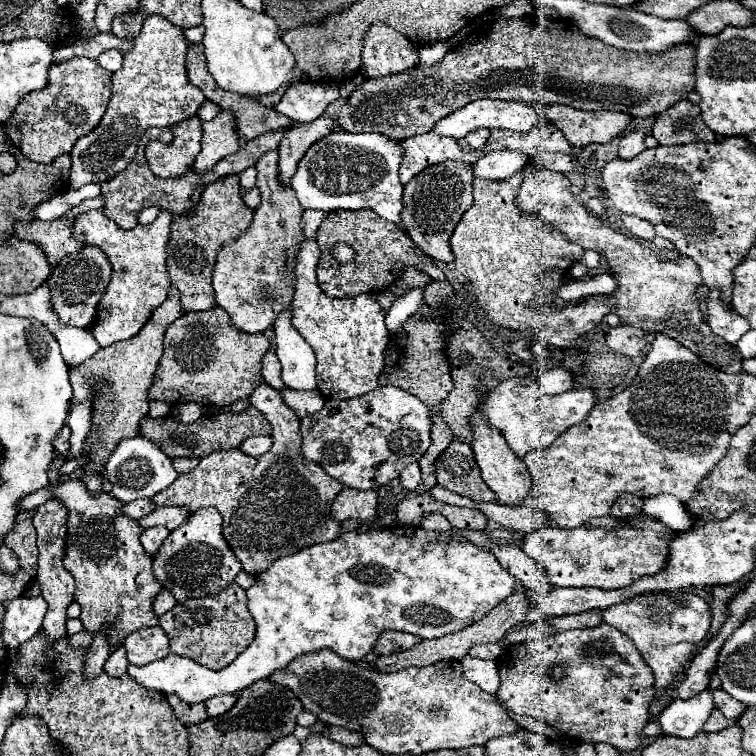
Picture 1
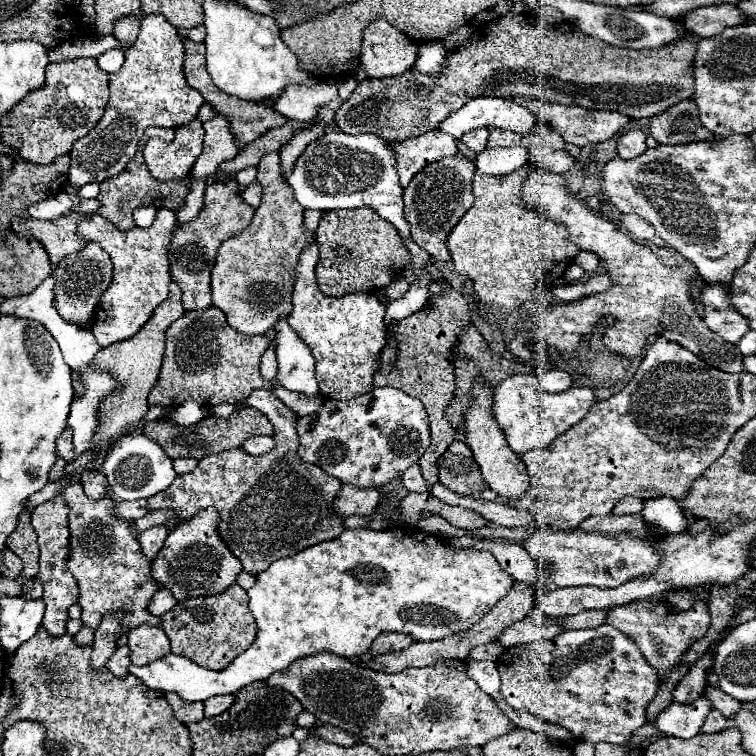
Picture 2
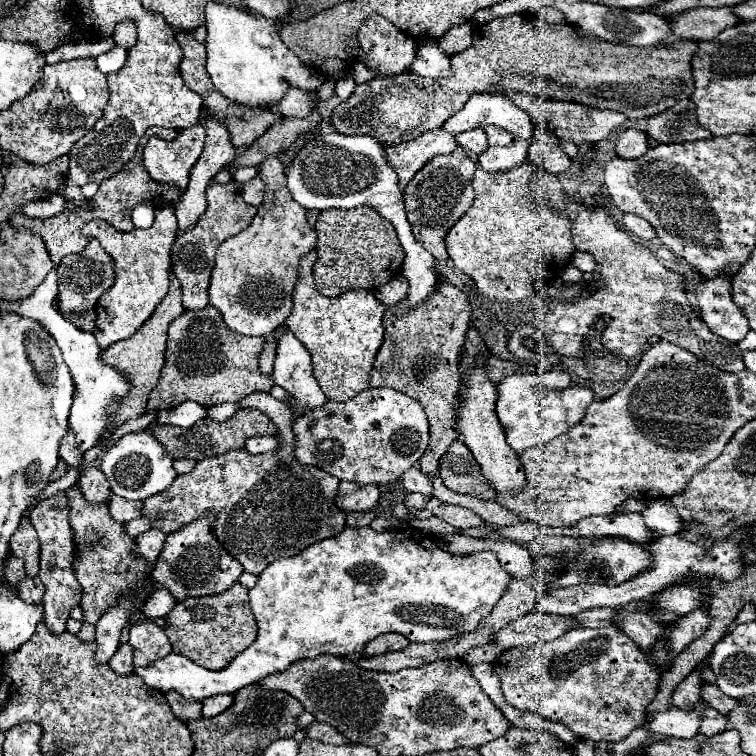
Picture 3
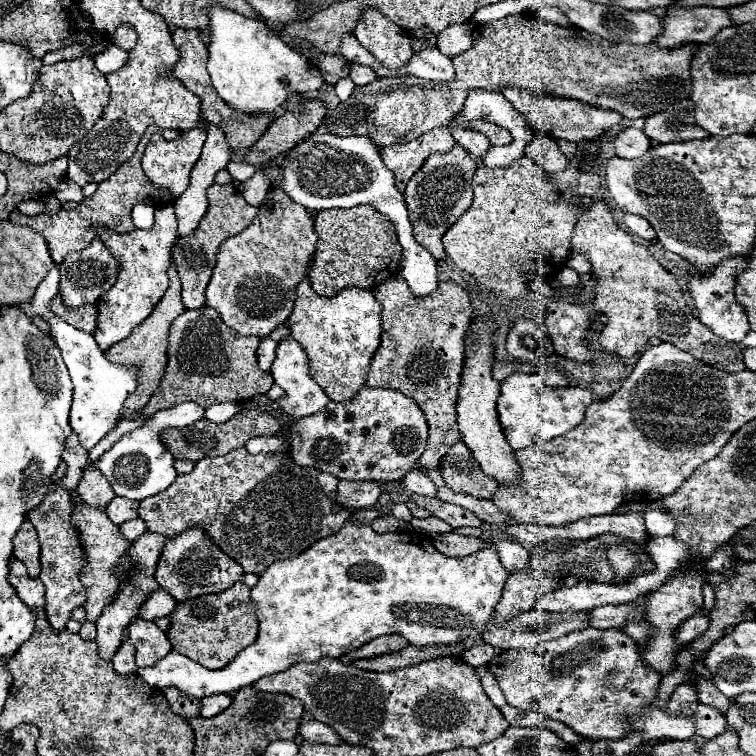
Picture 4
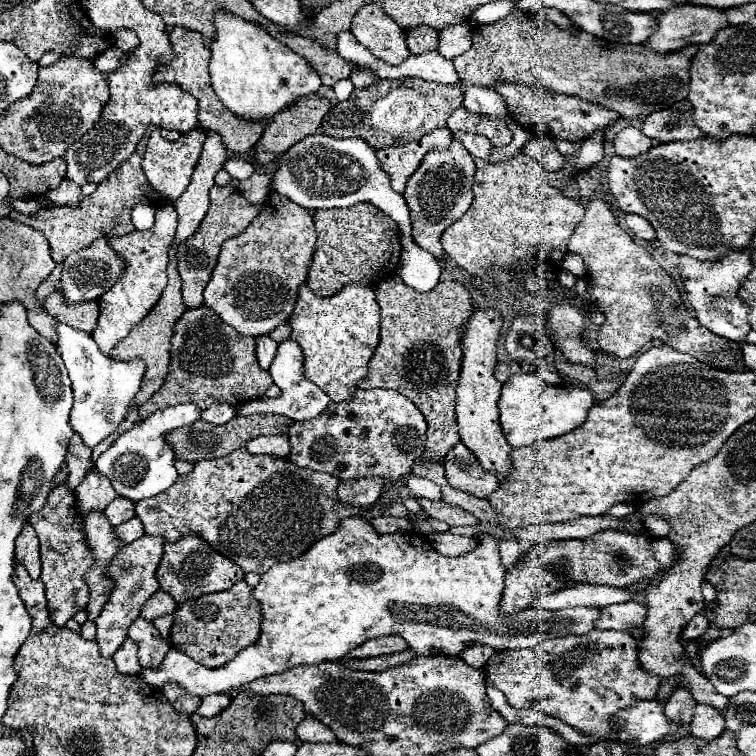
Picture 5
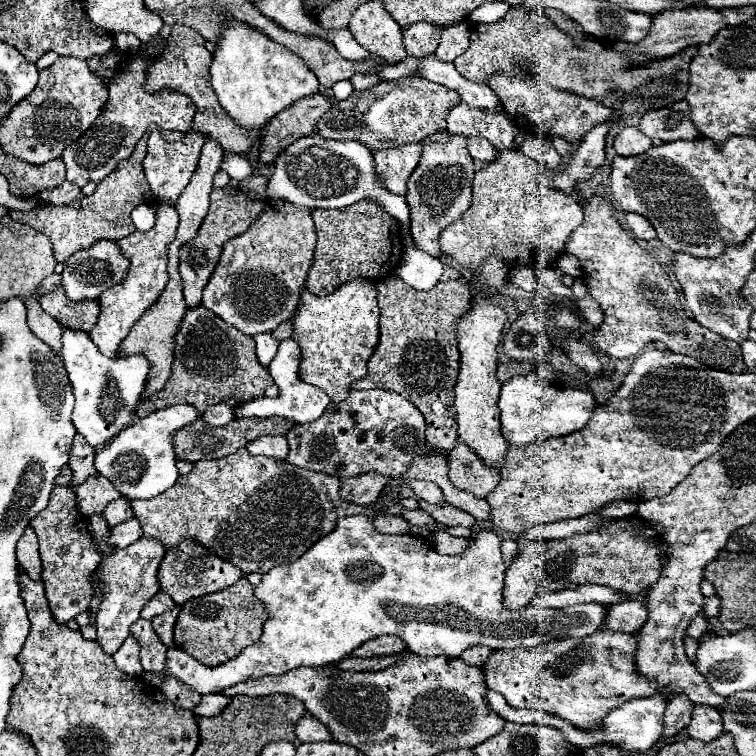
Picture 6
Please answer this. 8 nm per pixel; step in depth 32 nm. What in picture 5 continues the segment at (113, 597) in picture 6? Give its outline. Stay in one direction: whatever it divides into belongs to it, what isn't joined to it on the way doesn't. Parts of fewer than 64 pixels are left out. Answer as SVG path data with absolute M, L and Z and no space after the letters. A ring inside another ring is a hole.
M144 534L142 538L124 546L124 550L118 552L118 556L112 560L108 574L112 580L116 580L116 588L112 590L108 602L104 604L100 616L94 622L98 628L96 642L100 644L100 654L104 658L114 656L114 652L120 648L120 644L128 636L128 626L138 618L142 604L160 588L156 580L156 568L158 568L162 554L164 554L164 542L160 540L160 536Z

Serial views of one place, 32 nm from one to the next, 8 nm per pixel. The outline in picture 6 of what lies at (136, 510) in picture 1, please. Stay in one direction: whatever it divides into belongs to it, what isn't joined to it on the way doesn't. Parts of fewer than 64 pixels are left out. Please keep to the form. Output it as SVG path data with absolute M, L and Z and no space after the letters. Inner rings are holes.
M118 498L118 500L110 502L102 514L104 514L104 518L106 518L106 522L108 522L110 526L122 524L122 522L126 522L126 520L132 518L132 506L130 506L130 500Z

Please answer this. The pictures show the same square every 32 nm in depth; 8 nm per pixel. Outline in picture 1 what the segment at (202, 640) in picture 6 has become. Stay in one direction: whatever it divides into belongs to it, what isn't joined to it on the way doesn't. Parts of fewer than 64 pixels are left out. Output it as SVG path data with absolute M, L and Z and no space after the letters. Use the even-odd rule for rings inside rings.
M232 582L218 596L192 598L176 604L170 612L160 616L160 628L168 634L172 652L182 654L212 670L220 670L234 662L234 658L252 642L256 626L248 612L246 592Z

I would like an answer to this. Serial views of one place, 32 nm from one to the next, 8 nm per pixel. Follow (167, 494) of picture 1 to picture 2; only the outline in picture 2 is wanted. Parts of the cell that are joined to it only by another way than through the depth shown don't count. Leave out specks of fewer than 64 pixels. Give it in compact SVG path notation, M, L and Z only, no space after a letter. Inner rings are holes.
M258 388L244 402L258 408L274 424L276 446L262 456L250 456L250 454L242 452L240 448L226 450L220 454L210 454L200 460L200 464L194 468L194 472L178 476L166 490L148 498L148 508L150 510L174 508L184 516L184 520L190 520L198 510L214 506L222 518L220 520L222 540L228 544L230 552L242 562L244 570L256 576L256 574L264 572L278 558L294 556L296 552L300 552L308 546L314 546L314 544L326 542L326 540L334 540L336 536L340 536L344 526L342 526L342 520L334 514L332 504L334 504L334 498L336 498L338 490L342 488L342 484L340 484L340 480L328 476L316 464L300 462L300 456L296 456L298 446L300 446L300 440L296 436L298 416L286 404L282 404L282 400L278 400L278 396L270 388Z

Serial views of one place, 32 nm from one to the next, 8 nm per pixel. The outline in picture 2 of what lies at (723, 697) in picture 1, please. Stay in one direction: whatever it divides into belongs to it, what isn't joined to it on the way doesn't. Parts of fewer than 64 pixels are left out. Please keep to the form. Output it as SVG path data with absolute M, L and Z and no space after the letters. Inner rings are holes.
M706 686L704 694L712 700L712 706L714 706L716 710L720 710L726 718L732 718L732 716L742 708L742 702L738 702L738 700L732 698L732 696L728 696L728 694L722 692L720 688L710 688L710 686Z

